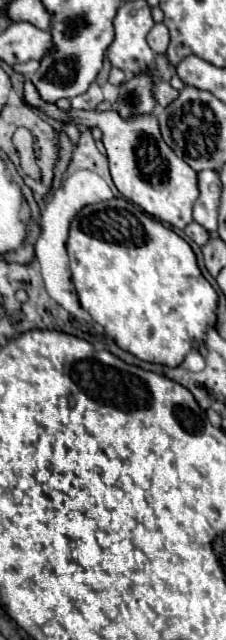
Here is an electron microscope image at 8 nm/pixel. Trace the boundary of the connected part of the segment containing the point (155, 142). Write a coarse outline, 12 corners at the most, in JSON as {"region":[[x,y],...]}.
{"region":[[26,79],[24,101],[100,127],[112,181],[184,229],[198,173],[168,149],[154,115],[60,111]]}

